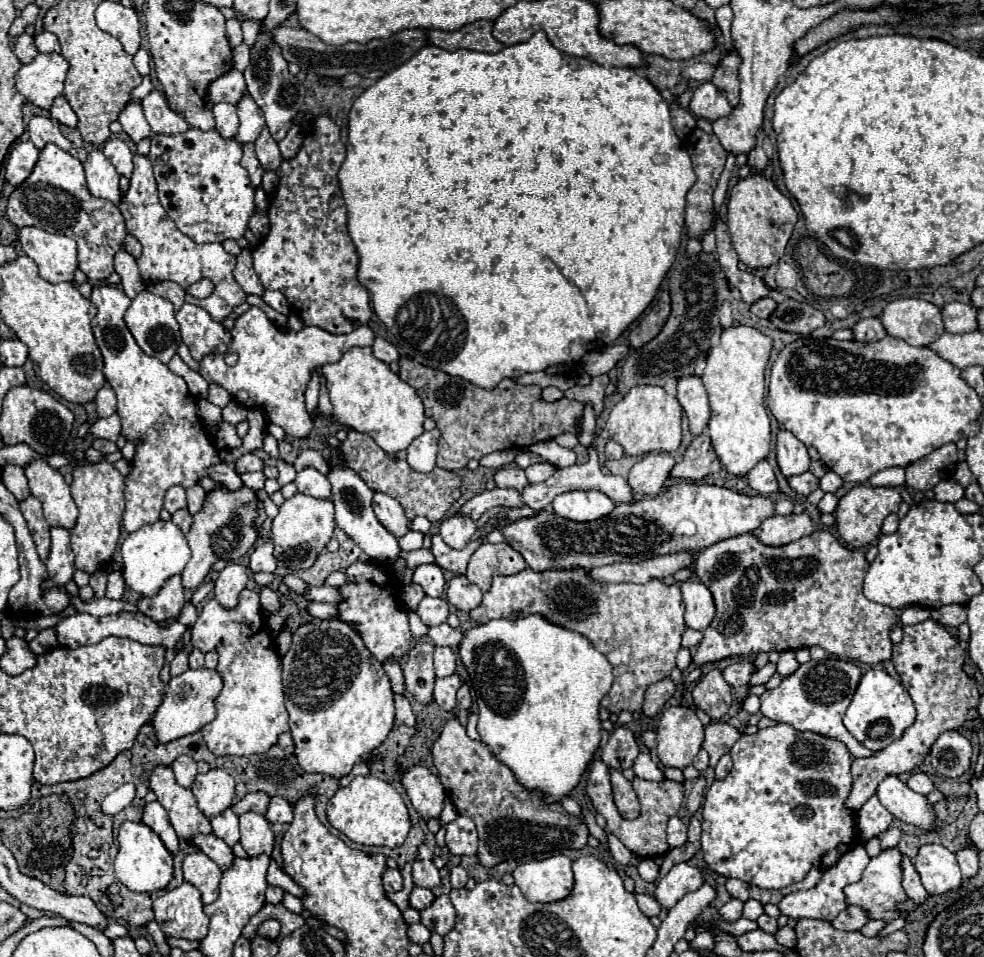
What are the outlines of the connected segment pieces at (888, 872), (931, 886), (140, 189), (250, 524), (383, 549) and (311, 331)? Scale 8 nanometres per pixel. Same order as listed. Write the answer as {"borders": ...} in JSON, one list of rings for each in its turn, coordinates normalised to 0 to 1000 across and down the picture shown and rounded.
{"borders":[[[[911,886],[894,890],[880,905],[876,920],[858,928],[862,945],[872,945],[884,951],[886,959],[898,959],[913,943],[921,940],[921,932],[915,924],[915,897]]],[[[955,882],[937,884],[929,905],[937,917],[939,928],[945,934],[959,934],[976,926],[978,911],[972,901],[972,894]]],[[[136,163],[136,178],[132,184],[132,194],[124,203],[122,211],[122,222],[128,230],[128,240],[134,245],[142,255],[144,255],[144,268],[140,270],[140,280],[144,286],[146,295],[165,295],[165,293],[175,293],[183,297],[185,301],[191,301],[193,297],[201,295],[203,290],[213,290],[217,295],[217,305],[201,313],[193,307],[189,307],[189,316],[205,320],[213,326],[217,334],[228,334],[238,320],[246,318],[250,313],[250,305],[240,297],[236,282],[240,276],[240,270],[232,265],[226,255],[199,255],[193,251],[189,245],[185,245],[177,230],[169,224],[169,219],[161,211],[161,201],[159,201],[159,188],[154,182],[154,171],[150,163]]],[[[248,493],[244,495],[246,510],[238,514],[230,514],[226,510],[217,510],[209,516],[209,525],[201,537],[197,537],[197,545],[193,556],[189,558],[191,571],[195,575],[195,583],[185,598],[187,614],[201,614],[211,602],[213,594],[222,585],[244,585],[260,566],[260,541],[262,541],[262,514],[268,510],[270,497],[268,493]]],[[[335,481],[337,491],[333,495],[333,502],[337,506],[337,525],[341,529],[341,548],[368,573],[368,577],[388,589],[394,587],[402,587],[407,583],[407,571],[404,571],[404,562],[400,558],[396,558],[380,539],[378,535],[378,512],[372,508],[370,502],[366,502],[366,497],[362,497],[362,493],[358,493],[356,489],[346,489],[346,483]]],[[[256,320],[246,328],[236,343],[236,368],[242,368],[242,378],[230,382],[224,370],[209,372],[203,378],[203,391],[209,399],[220,399],[228,403],[236,416],[250,426],[268,426],[274,441],[283,443],[295,458],[311,458],[319,441],[311,431],[309,408],[315,397],[315,387],[327,380],[341,378],[360,362],[376,362],[380,349],[374,341],[366,341],[356,349],[335,349],[321,341],[309,341],[305,347],[287,347],[278,341],[270,328]]]]}

